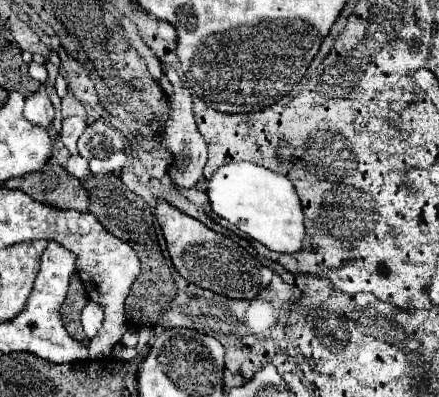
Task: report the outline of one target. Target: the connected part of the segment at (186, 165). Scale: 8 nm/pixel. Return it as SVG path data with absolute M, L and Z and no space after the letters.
M163 66L163 80L169 86L167 88L167 106L169 108L169 116L164 127L165 144L171 154L173 154L173 162L169 166L169 178L177 188L193 188L203 172L203 166L207 162L207 144L203 140L203 136L197 130L195 124L195 116L193 116L193 100L191 100L191 92L183 86L183 82L179 80L175 68L171 66Z

